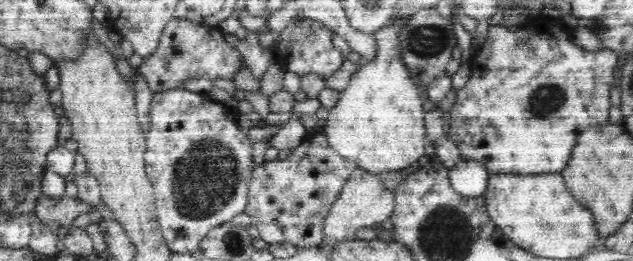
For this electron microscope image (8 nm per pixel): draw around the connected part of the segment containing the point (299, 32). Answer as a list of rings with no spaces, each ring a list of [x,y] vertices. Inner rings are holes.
[[[311,21],[288,24],[288,27],[276,37],[277,43],[273,47],[275,62],[284,67],[286,73],[293,72],[299,76],[317,74],[323,80],[330,78],[336,70],[348,66],[346,58],[343,58],[332,43],[335,30]]]

